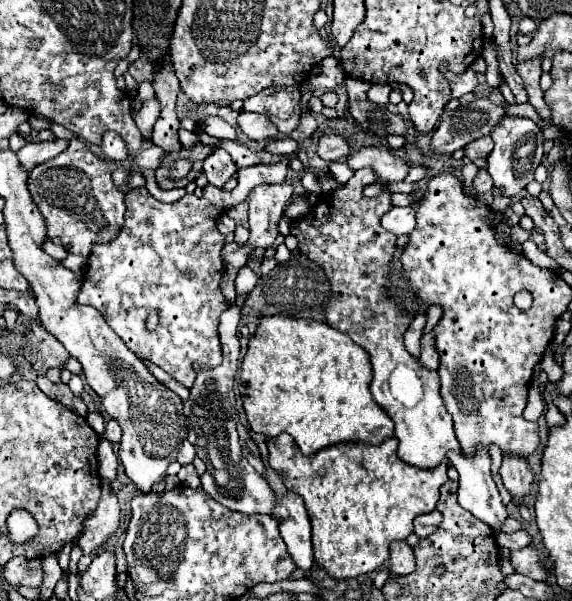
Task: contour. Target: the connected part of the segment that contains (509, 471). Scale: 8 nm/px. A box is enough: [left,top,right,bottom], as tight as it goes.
[500,454,534,502]

